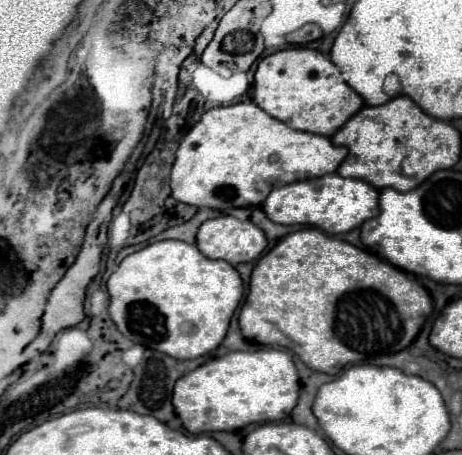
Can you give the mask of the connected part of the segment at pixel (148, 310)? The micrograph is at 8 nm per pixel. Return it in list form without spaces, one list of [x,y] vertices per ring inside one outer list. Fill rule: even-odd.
[[[158,241],[132,255],[128,255],[116,273],[110,275],[110,317],[118,331],[130,341],[148,349],[166,353],[174,359],[196,359],[214,351],[226,337],[230,319],[240,306],[244,296],[244,285],[240,273],[226,261],[210,261],[196,245],[184,241]]]

